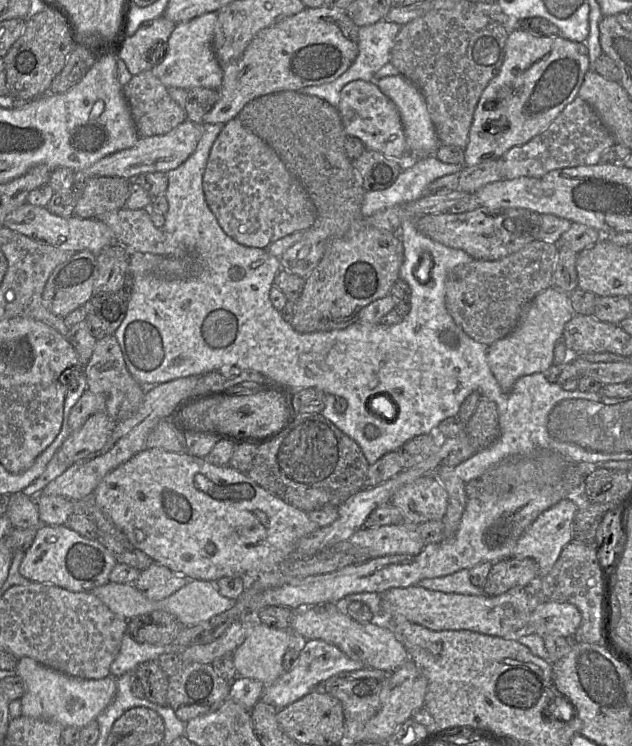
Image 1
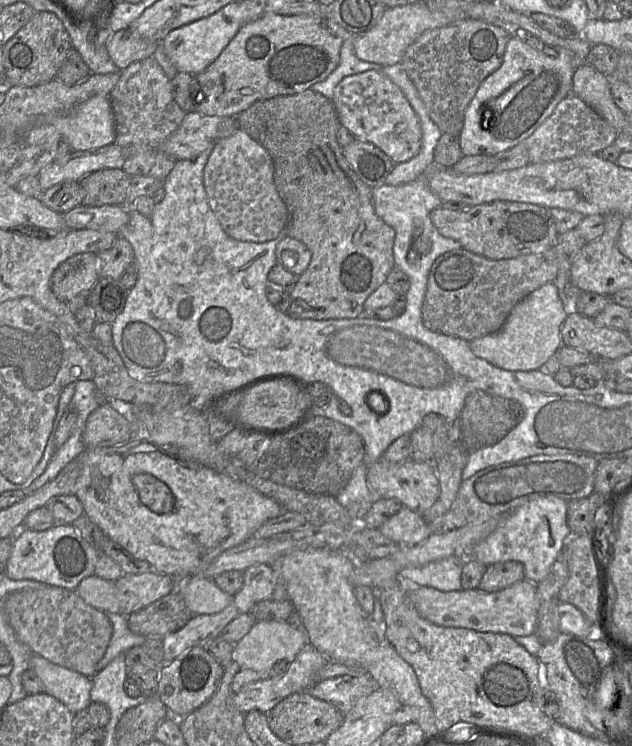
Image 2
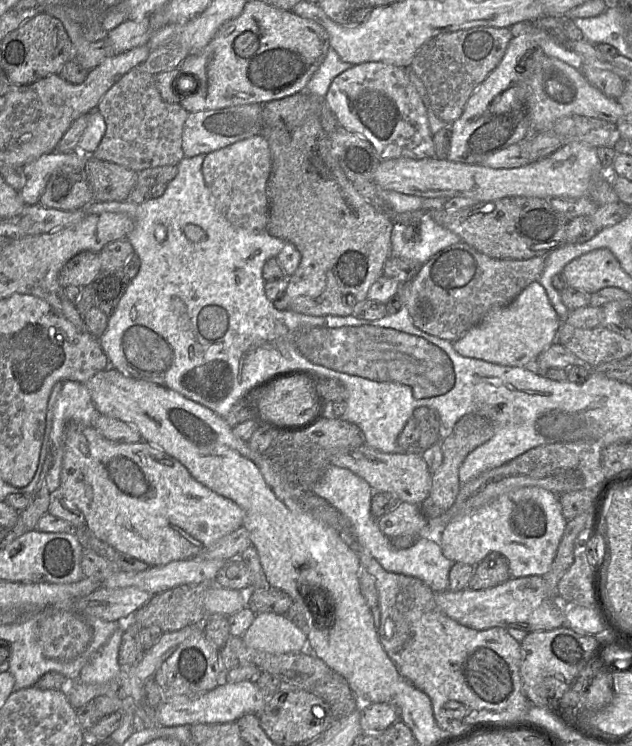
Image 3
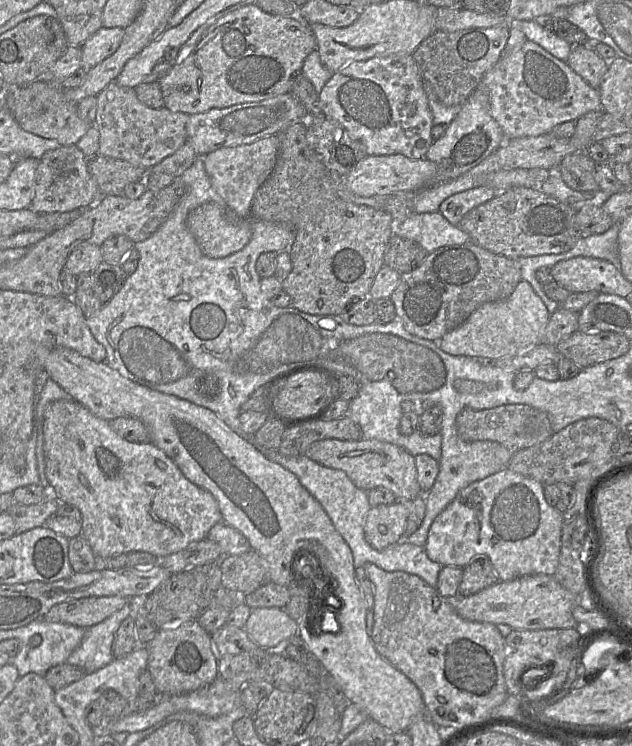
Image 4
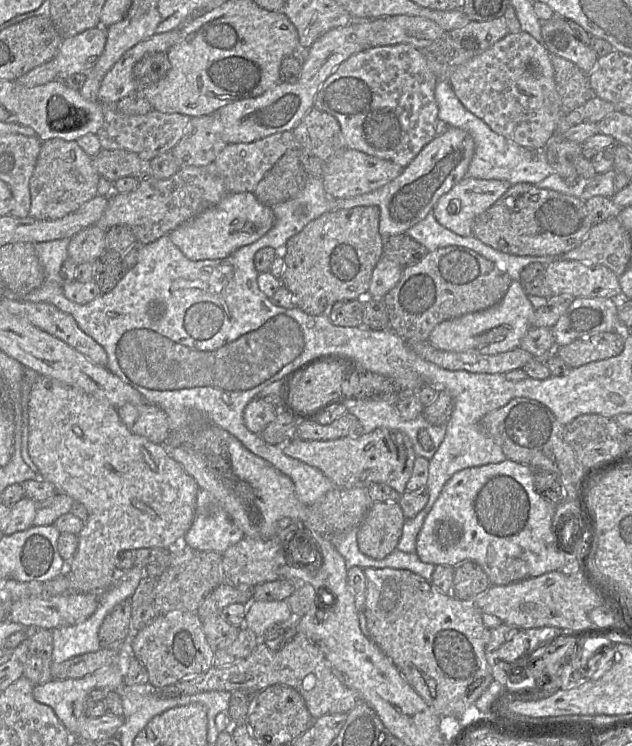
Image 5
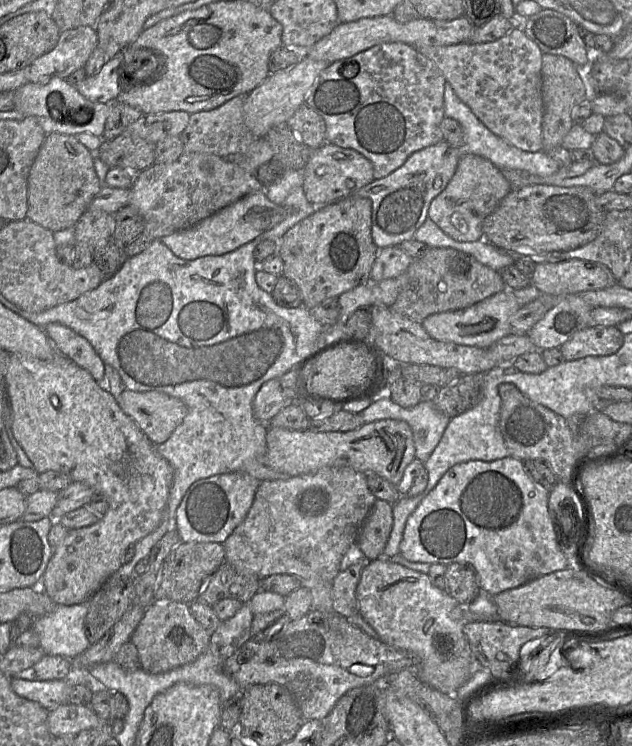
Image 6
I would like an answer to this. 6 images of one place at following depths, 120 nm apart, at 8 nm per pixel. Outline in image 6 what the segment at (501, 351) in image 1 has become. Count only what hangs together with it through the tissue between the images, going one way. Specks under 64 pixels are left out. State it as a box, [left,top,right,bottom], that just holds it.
[422,289,521,348]

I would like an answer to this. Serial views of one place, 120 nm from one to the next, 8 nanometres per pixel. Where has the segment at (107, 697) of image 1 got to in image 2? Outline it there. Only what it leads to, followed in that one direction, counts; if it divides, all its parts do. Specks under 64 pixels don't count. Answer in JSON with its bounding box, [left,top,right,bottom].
[29,654,91,714]

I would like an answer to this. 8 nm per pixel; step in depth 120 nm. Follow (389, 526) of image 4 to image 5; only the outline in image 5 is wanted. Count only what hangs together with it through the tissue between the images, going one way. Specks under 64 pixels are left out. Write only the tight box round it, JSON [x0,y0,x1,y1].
[358,502,405,559]

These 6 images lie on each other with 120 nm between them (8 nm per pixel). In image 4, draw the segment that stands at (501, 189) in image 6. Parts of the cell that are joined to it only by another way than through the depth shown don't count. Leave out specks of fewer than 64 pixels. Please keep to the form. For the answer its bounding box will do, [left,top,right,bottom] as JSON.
[439,186,498,226]

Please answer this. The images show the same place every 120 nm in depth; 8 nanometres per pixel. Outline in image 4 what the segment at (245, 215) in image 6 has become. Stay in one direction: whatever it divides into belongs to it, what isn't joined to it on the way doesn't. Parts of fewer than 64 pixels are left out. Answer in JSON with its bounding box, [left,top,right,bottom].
[187,203,251,258]

